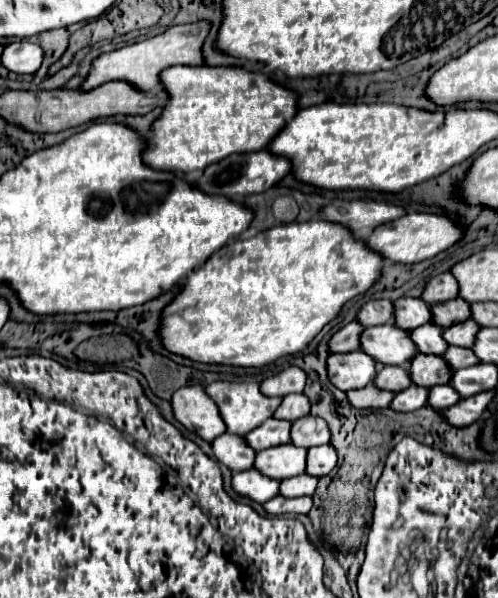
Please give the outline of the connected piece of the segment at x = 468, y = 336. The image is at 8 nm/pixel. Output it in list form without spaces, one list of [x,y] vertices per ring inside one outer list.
[[[474,319],[462,321],[462,323],[458,323],[458,325],[452,325],[450,329],[444,329],[444,339],[446,339],[450,345],[472,347],[478,329],[480,329],[480,325],[474,325]]]

